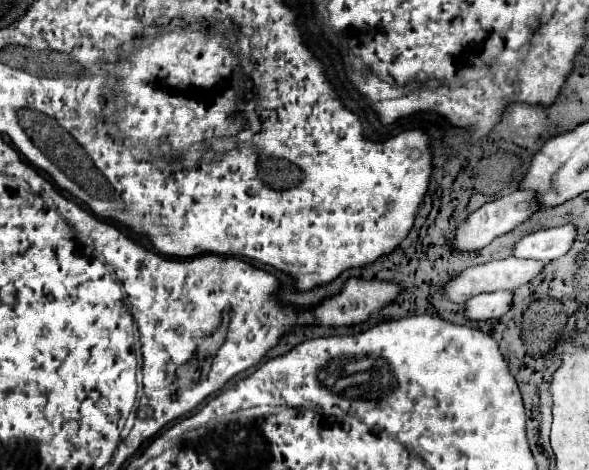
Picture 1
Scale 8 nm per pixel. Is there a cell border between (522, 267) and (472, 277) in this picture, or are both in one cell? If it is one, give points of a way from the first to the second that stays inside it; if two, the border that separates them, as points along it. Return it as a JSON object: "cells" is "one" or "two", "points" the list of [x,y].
{"cells":"one","points":[[497,268]]}

